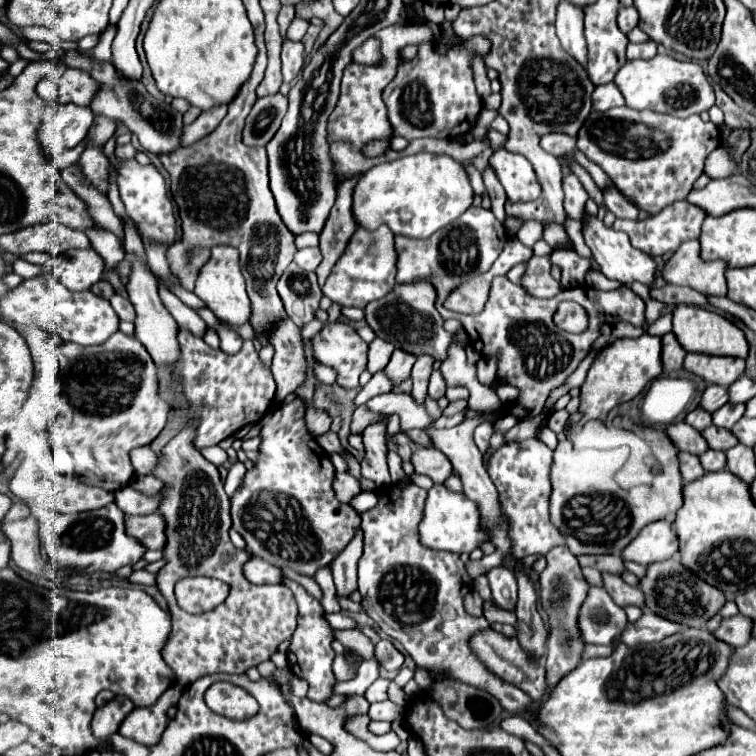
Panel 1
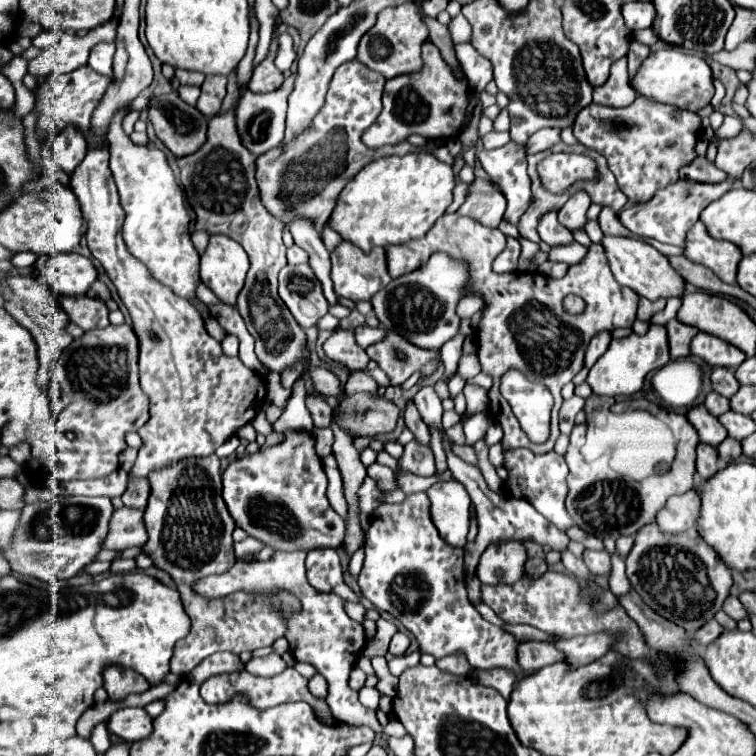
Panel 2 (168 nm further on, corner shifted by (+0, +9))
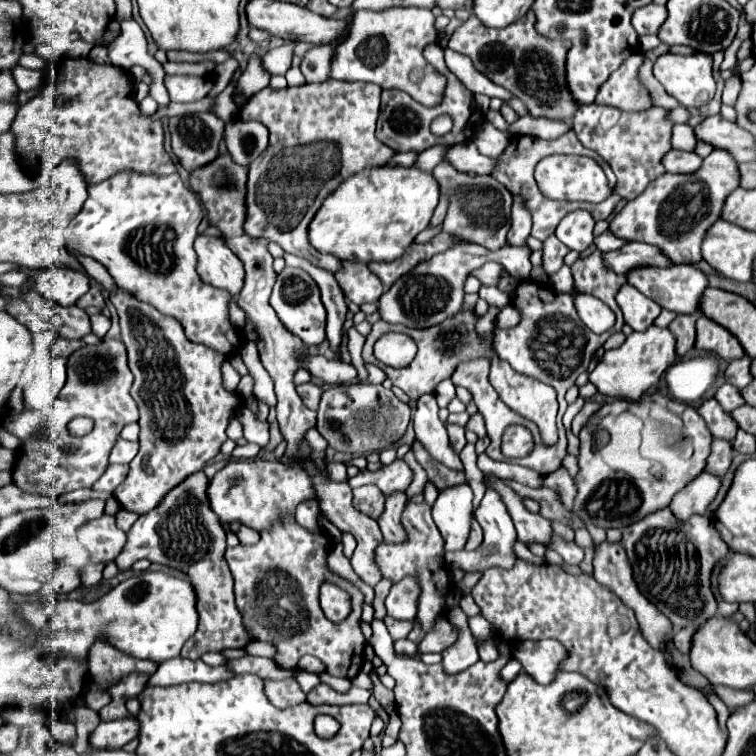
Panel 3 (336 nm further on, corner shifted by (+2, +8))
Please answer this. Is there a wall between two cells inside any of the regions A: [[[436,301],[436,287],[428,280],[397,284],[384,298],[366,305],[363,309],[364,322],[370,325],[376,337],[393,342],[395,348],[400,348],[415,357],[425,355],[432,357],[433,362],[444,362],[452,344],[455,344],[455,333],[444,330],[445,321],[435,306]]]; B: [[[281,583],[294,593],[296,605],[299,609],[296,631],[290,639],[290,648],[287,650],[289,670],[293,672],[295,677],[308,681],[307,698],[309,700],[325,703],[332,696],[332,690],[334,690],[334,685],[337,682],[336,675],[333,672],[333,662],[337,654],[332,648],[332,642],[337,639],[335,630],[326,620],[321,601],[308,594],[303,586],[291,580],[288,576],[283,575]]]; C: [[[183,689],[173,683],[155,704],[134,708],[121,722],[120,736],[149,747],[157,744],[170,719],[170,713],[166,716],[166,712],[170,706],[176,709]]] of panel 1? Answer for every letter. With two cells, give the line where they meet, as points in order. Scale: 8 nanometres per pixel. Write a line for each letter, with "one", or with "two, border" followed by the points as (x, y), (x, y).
A: one
B: one
C: one

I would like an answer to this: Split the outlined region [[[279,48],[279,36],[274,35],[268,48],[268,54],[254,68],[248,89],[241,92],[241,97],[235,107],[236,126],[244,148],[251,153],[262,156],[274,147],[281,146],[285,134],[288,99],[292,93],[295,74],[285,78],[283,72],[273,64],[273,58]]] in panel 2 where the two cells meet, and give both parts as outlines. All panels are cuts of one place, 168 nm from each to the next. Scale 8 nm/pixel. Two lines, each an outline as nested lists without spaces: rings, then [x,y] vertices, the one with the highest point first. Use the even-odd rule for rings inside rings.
[[[274,35],[268,48],[268,54],[262,62],[254,68],[248,89],[254,93],[266,93],[281,88],[285,76],[273,64],[273,58],[279,48],[279,36]]]
[[[295,74],[285,78],[281,88],[266,93],[254,93],[251,89],[241,92],[241,97],[235,107],[236,126],[244,148],[251,153],[262,156],[274,147],[281,146],[285,134],[288,99],[292,93]]]

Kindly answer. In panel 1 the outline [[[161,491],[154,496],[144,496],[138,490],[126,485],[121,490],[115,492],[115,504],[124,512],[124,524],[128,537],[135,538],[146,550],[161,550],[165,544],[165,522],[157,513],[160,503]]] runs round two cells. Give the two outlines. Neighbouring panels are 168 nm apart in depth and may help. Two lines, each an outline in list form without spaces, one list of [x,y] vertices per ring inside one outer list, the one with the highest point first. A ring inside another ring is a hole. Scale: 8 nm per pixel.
[[[129,485],[115,492],[115,504],[125,515],[143,515],[157,512],[160,499],[161,491],[154,496],[144,496]]]
[[[160,514],[125,515],[128,537],[135,538],[146,550],[161,550],[165,544],[165,522]]]

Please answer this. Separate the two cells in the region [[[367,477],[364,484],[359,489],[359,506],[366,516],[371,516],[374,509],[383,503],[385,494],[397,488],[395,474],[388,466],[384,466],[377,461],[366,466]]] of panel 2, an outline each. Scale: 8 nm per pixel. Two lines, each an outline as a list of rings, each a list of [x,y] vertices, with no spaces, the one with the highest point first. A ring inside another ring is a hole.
[[[377,461],[366,466],[367,476],[376,480],[377,488],[382,494],[388,494],[397,488],[395,474],[388,466],[384,466]]]
[[[365,477],[364,484],[359,489],[359,506],[361,506],[361,511],[366,516],[371,516],[374,509],[378,508],[380,503],[383,503],[385,494],[381,493],[381,490],[377,488],[376,480],[372,477]]]

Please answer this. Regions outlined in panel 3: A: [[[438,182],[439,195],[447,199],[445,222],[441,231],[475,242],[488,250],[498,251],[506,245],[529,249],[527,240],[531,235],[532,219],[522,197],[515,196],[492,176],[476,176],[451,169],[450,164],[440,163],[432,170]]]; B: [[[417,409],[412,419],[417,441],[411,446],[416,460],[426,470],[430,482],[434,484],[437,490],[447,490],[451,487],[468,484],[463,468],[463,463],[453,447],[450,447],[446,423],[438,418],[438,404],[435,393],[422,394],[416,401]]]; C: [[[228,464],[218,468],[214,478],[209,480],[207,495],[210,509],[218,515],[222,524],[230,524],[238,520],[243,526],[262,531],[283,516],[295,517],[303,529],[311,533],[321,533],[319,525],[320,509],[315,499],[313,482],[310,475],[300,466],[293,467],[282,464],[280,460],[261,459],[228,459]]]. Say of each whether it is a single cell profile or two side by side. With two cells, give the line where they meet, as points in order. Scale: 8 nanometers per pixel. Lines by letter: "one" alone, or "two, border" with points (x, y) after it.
A: two, border (513, 197), (510, 211), (510, 226), (506, 234), (508, 244)
B: two, border (416, 441), (421, 444), (433, 459), (462, 473)
C: two, border (314, 499), (307, 498), (302, 500), (296, 506), (294, 516)

